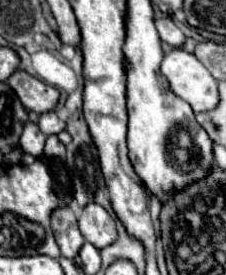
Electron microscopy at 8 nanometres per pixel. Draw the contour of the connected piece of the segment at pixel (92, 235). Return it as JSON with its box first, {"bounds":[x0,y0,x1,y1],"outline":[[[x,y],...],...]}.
{"bounds":[79,203,117,249],"outline":[[[89,203],[79,217],[79,229],[87,243],[97,249],[111,245],[117,239],[117,229],[113,217],[97,203]]]}

